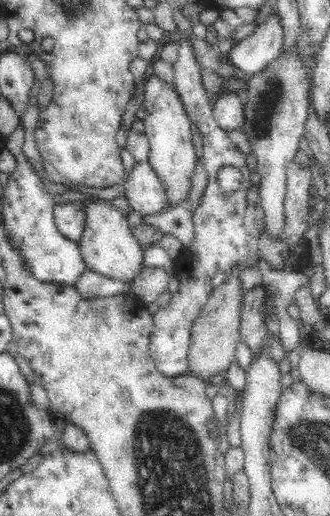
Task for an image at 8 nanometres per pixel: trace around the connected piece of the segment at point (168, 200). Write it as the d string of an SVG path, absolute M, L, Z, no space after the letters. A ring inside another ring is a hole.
M150 77L144 84L143 97L143 109L147 111L147 116L143 120L144 134L147 136L150 148L147 162L163 188L164 208L168 210L178 204L188 204L196 168L195 146L191 135L192 121L187 117L175 89L167 87L155 77Z

